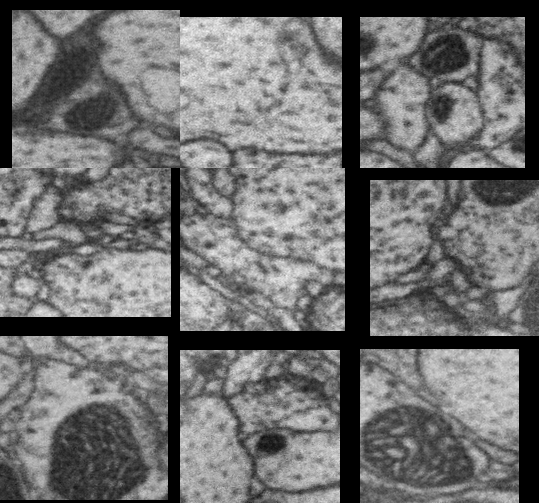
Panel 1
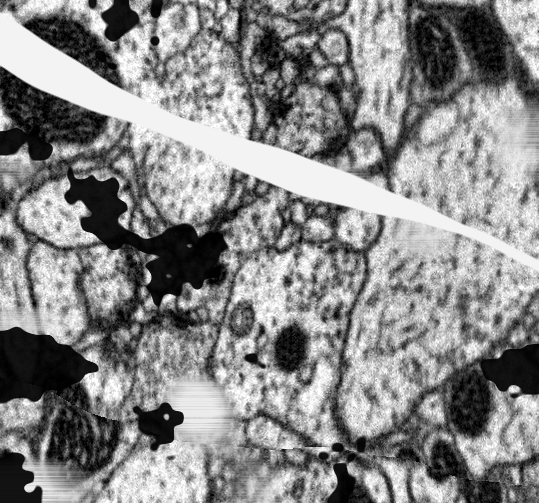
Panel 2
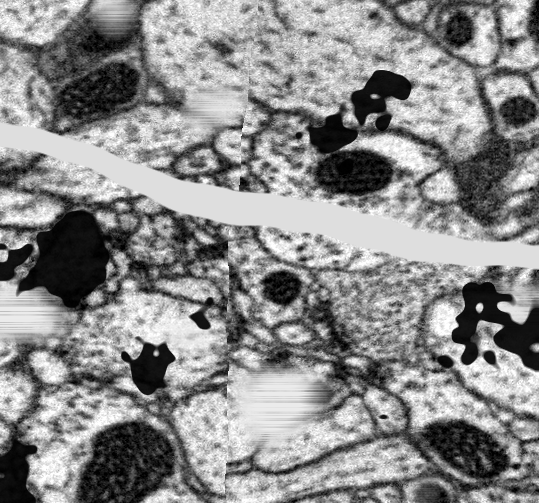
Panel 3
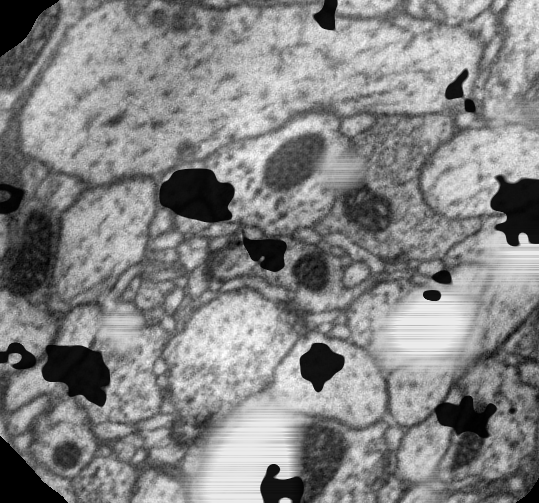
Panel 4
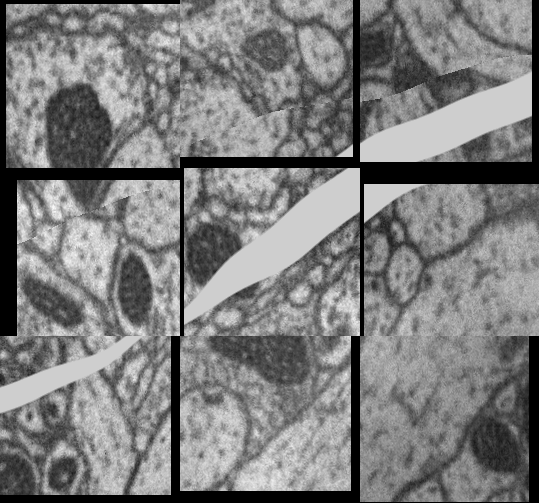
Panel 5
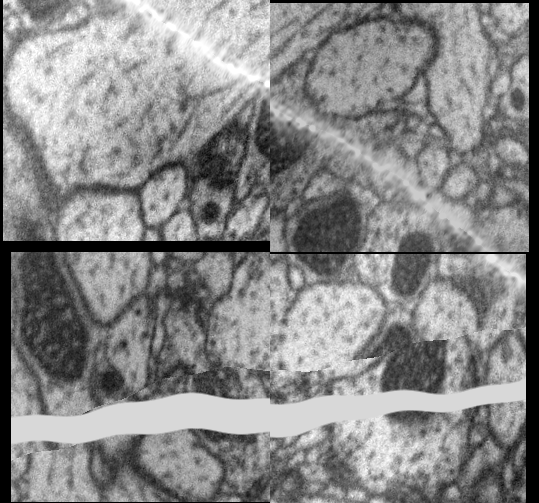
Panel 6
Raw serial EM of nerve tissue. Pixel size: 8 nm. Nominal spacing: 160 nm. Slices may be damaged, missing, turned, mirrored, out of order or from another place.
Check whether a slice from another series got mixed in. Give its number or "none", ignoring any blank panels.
none

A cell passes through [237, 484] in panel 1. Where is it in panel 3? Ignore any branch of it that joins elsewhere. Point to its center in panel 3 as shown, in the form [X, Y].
[221, 433]

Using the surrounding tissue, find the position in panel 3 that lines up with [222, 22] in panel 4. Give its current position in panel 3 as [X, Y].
[396, 23]

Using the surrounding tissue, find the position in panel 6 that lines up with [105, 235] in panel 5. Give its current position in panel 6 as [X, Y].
[419, 316]

